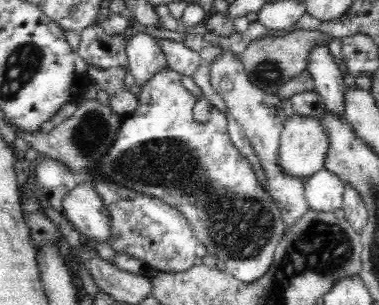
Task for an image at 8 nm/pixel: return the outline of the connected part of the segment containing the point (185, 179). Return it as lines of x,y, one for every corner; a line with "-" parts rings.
169,68
161,70
143,85
138,104
130,115
123,117
116,142
101,154
91,173
175,207
187,219
194,235
206,246
209,254
213,254
216,260
222,260
226,264
225,270
239,282
251,284
263,278
272,265
275,249
287,226
275,201
257,181
247,158
231,141
225,115
211,106
209,120
197,122
194,105
198,104
198,98
184,87
182,76

